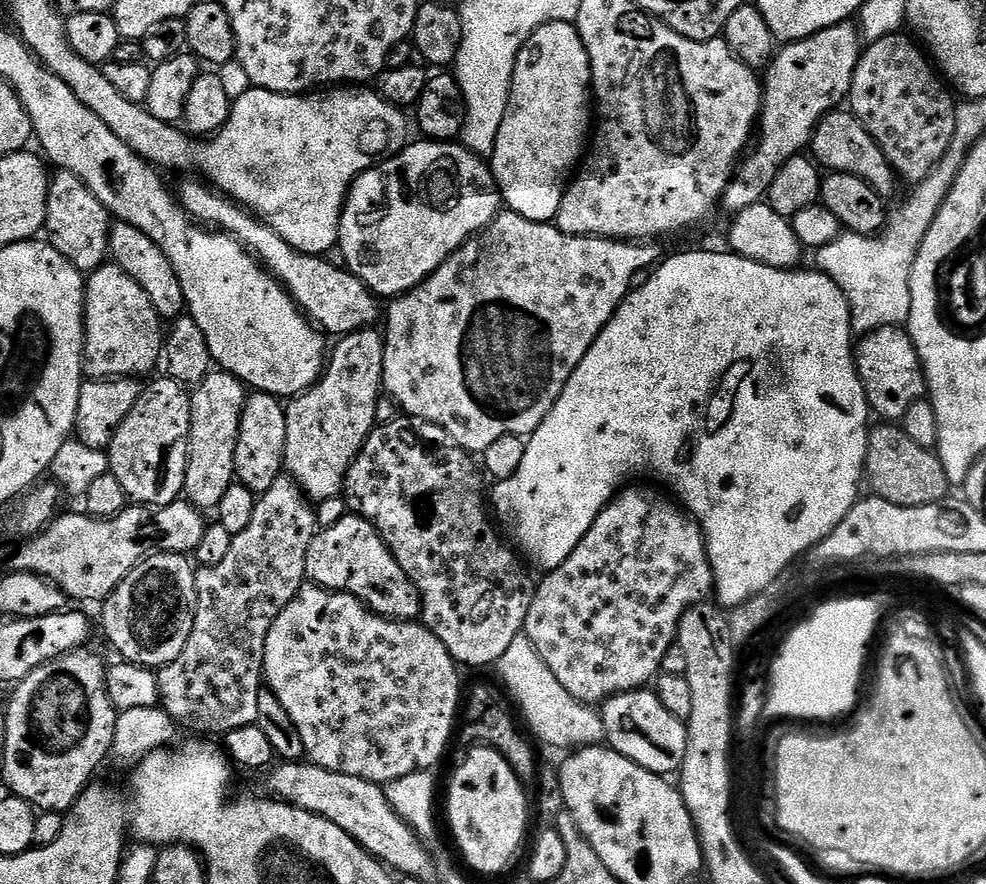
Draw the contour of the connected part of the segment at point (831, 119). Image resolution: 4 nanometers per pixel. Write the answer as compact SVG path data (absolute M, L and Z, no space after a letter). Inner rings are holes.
M851 110L827 112L820 119L812 132L810 152L821 169L854 174L868 183L879 196L891 198L896 192L896 184L898 185L896 171L888 165L888 160L882 154L876 139L868 133L866 126L862 126L860 119Z

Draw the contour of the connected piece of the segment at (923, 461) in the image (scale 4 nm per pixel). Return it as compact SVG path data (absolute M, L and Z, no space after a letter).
M880 422L869 431L868 449L864 459L864 470L866 473L866 484L868 484L875 495L880 496L886 502L894 502L894 506L926 506L939 500L945 499L949 495L950 485L946 478L946 470L942 470L942 462L939 455L933 449L918 446L918 442L910 439L910 434L906 434L903 427L892 422Z

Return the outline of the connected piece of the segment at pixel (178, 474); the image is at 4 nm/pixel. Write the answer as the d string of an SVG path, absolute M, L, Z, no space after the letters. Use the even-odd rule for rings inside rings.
M167 374L161 376L161 380L143 385L138 402L134 402L134 410L126 414L126 422L118 426L106 450L107 467L114 474L114 478L122 482L122 490L126 490L129 501L153 508L165 508L184 496L188 465L188 435L192 429L192 397L189 389Z

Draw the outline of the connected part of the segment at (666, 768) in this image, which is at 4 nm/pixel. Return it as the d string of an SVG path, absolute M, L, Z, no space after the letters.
M637 690L611 696L602 705L602 719L607 747L656 776L668 778L671 772L672 775L679 773L686 758L688 726L658 702L655 691Z

